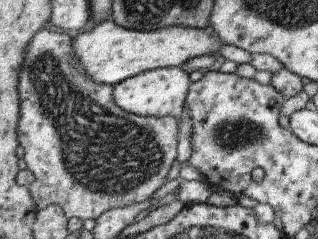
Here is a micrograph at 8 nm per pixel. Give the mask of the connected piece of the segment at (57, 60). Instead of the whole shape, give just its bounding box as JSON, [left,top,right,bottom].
[17,29,178,219]

